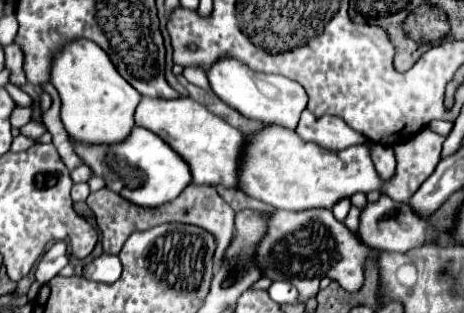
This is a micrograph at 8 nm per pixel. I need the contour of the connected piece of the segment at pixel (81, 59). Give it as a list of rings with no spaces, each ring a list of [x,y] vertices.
[[[77,40],[55,56],[51,84],[61,92],[61,120],[67,134],[83,146],[111,146],[129,138],[135,128],[135,108],[141,94],[117,72],[109,56],[91,40]]]

